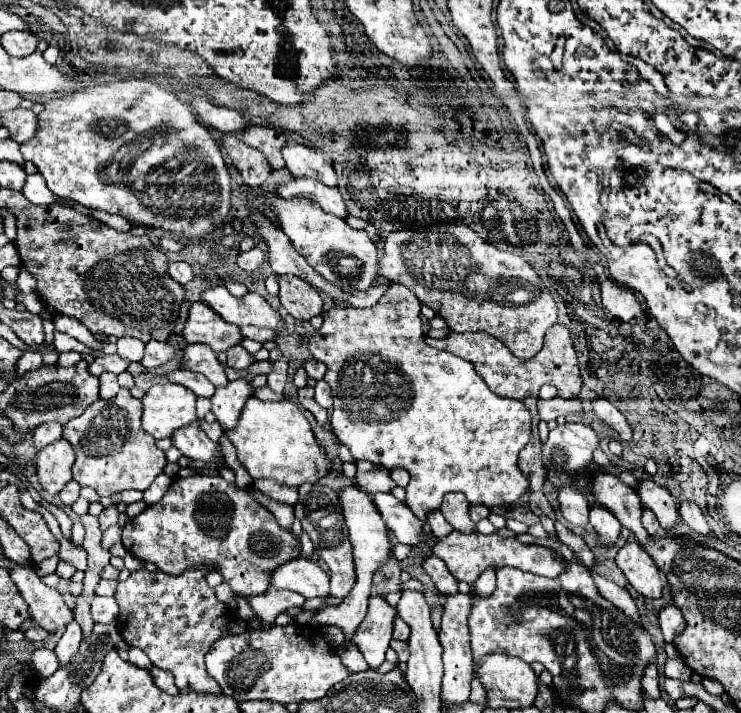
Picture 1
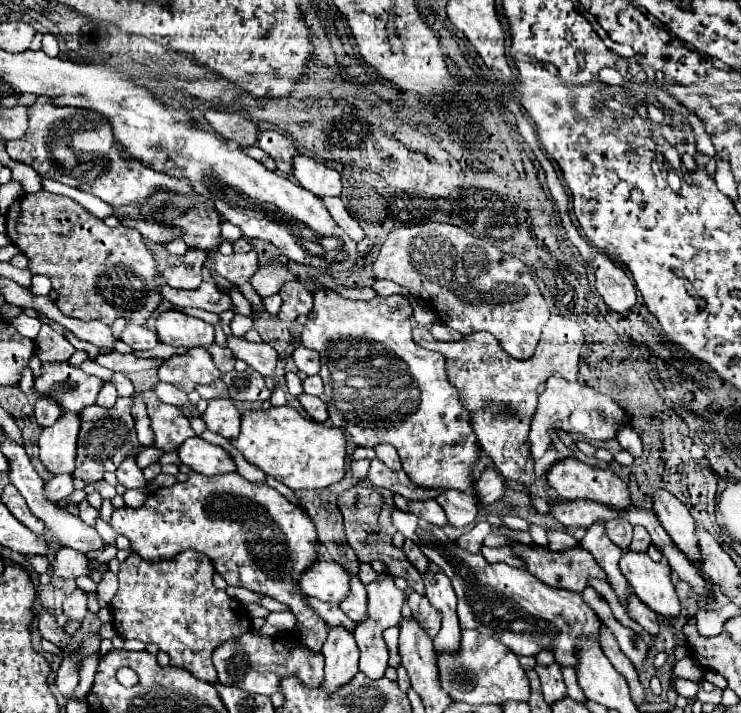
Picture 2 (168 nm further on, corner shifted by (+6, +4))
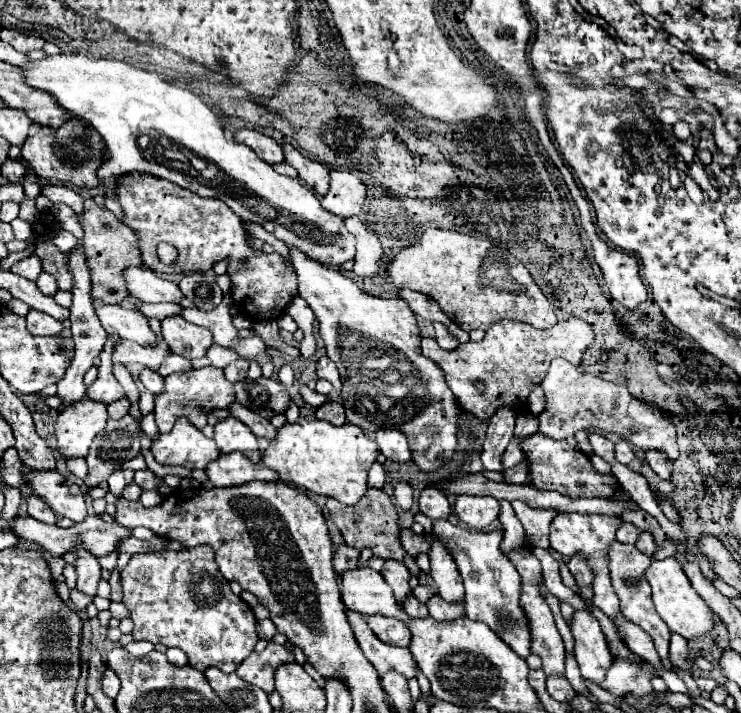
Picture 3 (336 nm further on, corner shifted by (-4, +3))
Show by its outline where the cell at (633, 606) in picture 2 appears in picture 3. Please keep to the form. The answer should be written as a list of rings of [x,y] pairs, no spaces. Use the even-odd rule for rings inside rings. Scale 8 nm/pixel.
[[[672,634],[670,662],[672,662],[674,668],[680,668],[686,674],[692,674],[692,658],[690,658],[690,652],[688,652],[688,642],[682,636]]]

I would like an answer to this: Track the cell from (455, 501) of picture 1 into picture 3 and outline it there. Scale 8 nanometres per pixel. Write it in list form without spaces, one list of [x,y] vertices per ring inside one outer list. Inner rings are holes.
[[[462,494],[456,500],[456,516],[472,528],[486,528],[500,514],[500,502],[492,496]]]

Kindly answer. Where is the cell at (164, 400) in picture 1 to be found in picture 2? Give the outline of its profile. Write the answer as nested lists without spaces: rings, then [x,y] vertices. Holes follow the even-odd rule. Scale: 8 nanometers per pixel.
[[[154,389],[136,391],[136,395],[142,397],[146,403],[150,427],[156,439],[154,447],[160,447],[164,451],[176,451],[182,441],[186,441],[188,437],[194,437],[190,419],[176,405],[162,403],[154,393]]]

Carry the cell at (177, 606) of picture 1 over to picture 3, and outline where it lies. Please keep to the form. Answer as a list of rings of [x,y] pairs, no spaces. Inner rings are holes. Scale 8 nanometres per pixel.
[[[196,546],[196,548],[184,548],[180,552],[164,550],[156,554],[140,554],[132,556],[128,566],[120,572],[124,598],[122,602],[130,610],[130,618],[134,620],[134,640],[146,640],[152,644],[164,644],[164,646],[176,646],[186,652],[188,664],[200,672],[206,668],[220,668],[222,672],[230,674],[234,672],[242,660],[248,658],[254,644],[258,642],[256,634],[256,618],[248,604],[240,600],[230,590],[230,582],[224,580],[222,572],[218,570],[214,562],[214,550],[210,546]]]

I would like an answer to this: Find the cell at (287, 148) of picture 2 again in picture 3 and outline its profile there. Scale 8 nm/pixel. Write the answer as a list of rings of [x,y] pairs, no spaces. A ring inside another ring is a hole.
[[[284,144],[284,154],[286,154],[286,162],[298,170],[300,180],[304,184],[312,186],[312,190],[318,196],[324,196],[328,192],[330,174],[328,174],[328,168],[326,166],[322,166],[318,162],[312,162],[310,158],[302,156],[292,144]]]

